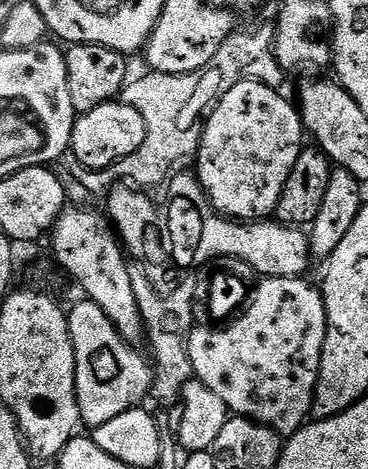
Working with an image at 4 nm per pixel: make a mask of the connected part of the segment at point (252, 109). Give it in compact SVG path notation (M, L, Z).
M262 82L238 83L204 122L200 151L194 158L195 172L219 216L251 223L275 214L282 187L286 187L286 179L290 179L290 171L306 145L306 130L297 106L282 94Z

